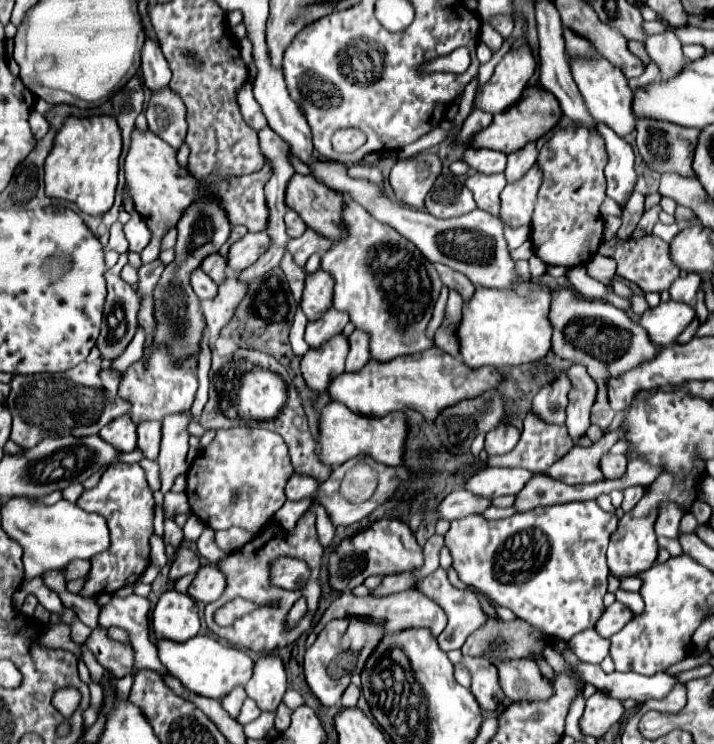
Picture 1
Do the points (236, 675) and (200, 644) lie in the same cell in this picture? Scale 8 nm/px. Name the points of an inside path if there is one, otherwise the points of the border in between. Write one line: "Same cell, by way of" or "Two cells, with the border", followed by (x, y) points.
Same cell, by way of (234, 678)

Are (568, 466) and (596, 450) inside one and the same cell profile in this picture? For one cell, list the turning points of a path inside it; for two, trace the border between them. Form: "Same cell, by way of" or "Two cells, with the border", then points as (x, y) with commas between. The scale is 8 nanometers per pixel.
Same cell, by way of (568, 465)

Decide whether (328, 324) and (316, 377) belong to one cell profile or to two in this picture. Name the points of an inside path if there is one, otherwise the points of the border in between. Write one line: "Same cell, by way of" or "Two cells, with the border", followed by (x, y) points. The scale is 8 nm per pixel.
Two cells, with the border (310, 348), (314, 350), (319, 350), (322, 347), (322, 344), (327, 343), (327, 341), (331, 340), (335, 335), (342, 334)

